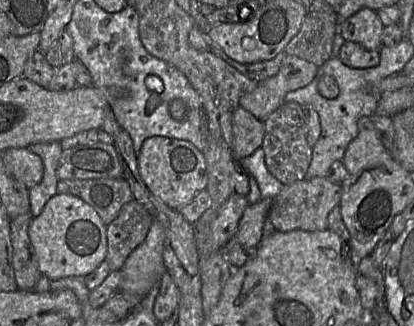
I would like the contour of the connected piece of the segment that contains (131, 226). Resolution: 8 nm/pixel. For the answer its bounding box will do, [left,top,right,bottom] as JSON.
[106,200,153,271]

